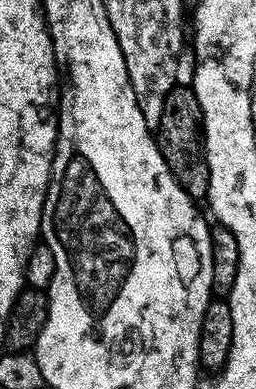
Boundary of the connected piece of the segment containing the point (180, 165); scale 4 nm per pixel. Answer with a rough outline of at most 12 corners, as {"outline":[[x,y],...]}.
{"outline":[[190,84],[165,95],[159,150],[193,199],[209,187],[201,103]]}

